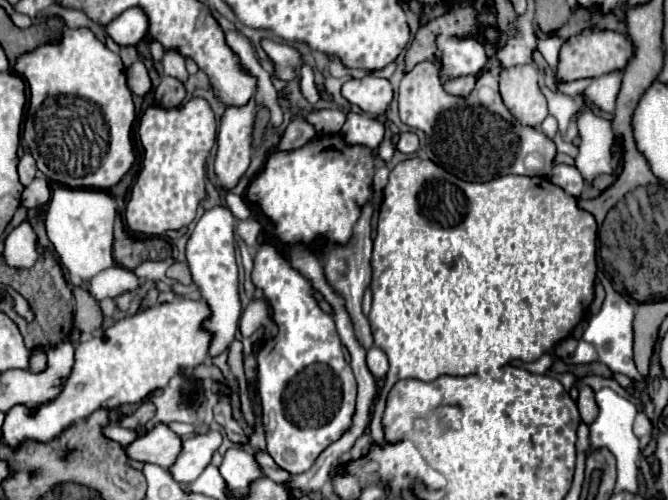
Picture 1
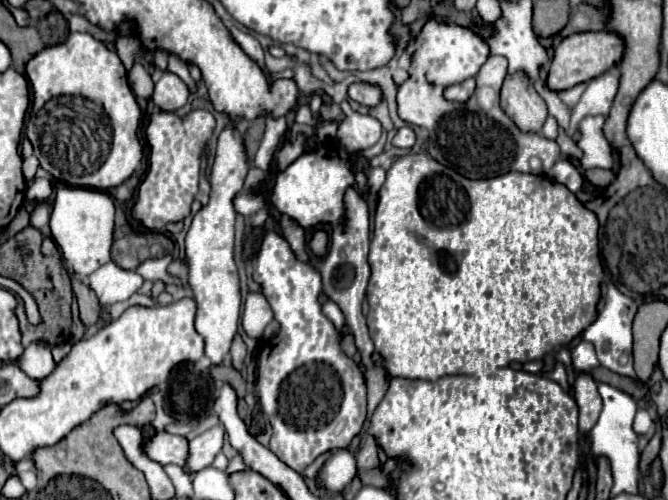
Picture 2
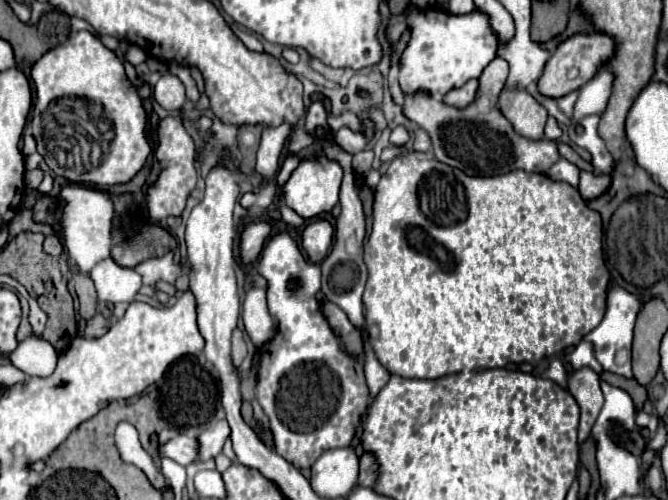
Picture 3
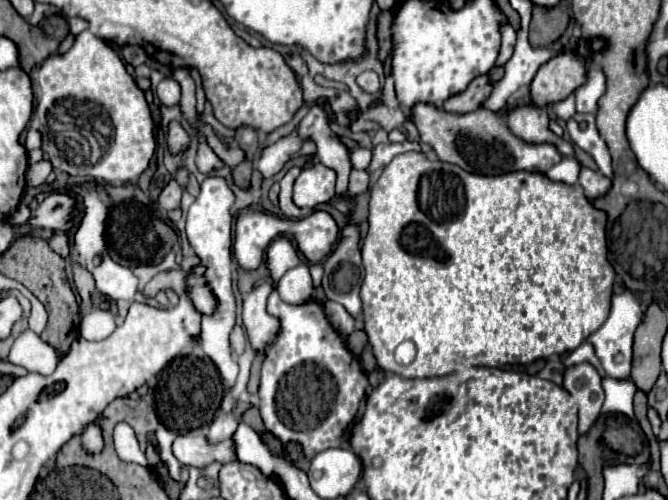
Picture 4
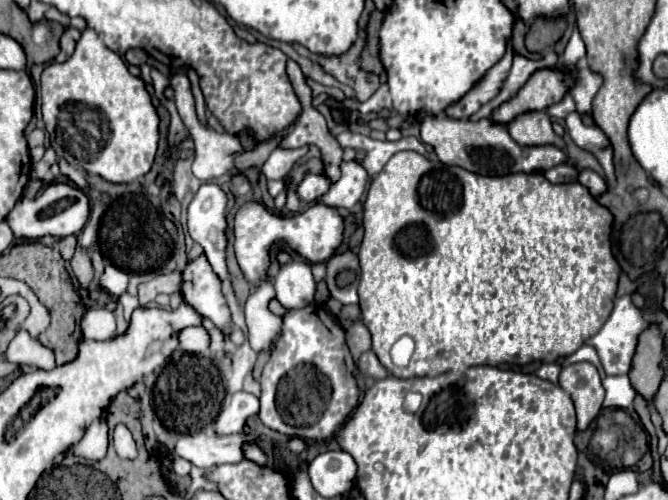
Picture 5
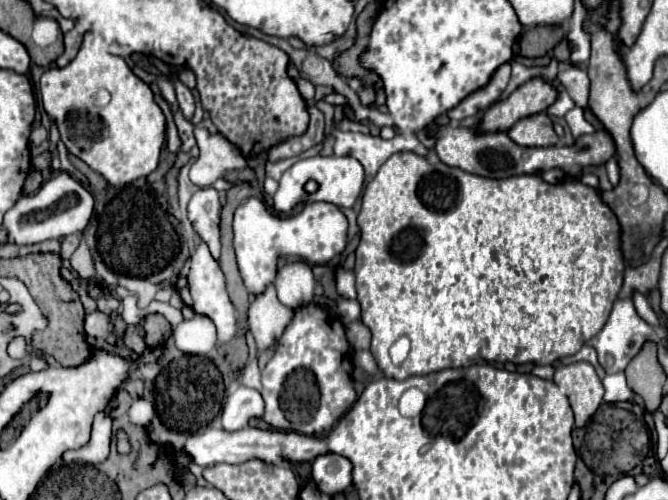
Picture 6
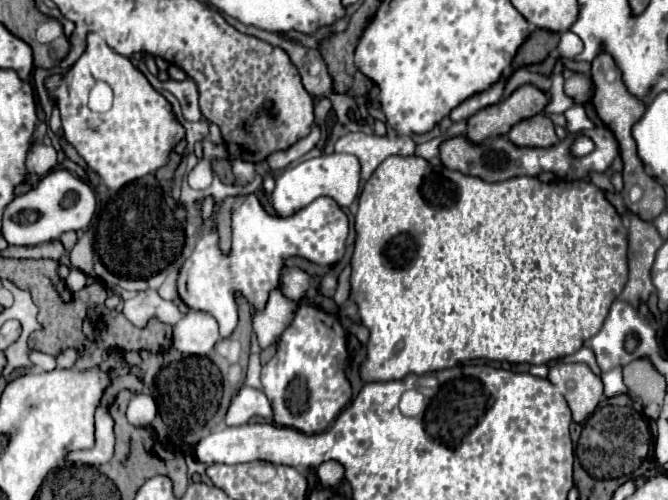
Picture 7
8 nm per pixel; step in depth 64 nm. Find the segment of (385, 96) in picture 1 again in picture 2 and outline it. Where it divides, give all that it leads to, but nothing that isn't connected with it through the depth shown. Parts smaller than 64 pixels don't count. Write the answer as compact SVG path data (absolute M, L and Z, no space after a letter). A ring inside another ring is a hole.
M354 82L348 86L348 98L362 104L362 106L368 106L368 108L376 108L382 98L384 98L384 92L378 84L368 84L368 82Z

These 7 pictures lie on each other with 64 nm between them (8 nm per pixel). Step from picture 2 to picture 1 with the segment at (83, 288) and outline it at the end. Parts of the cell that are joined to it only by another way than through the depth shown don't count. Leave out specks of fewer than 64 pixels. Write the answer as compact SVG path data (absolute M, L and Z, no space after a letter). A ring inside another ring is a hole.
M80 286L72 288L76 298L76 312L74 312L74 328L82 334L92 334L102 328L102 310L98 302L92 298L92 294Z

